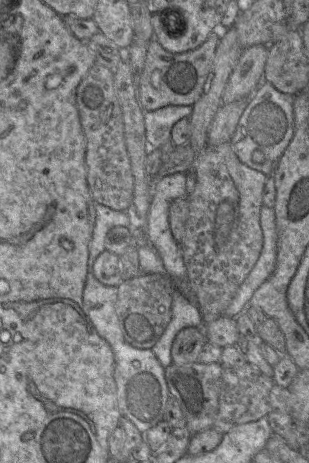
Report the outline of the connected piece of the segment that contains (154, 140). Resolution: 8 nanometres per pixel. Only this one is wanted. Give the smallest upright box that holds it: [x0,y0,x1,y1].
[145,105,192,149]

